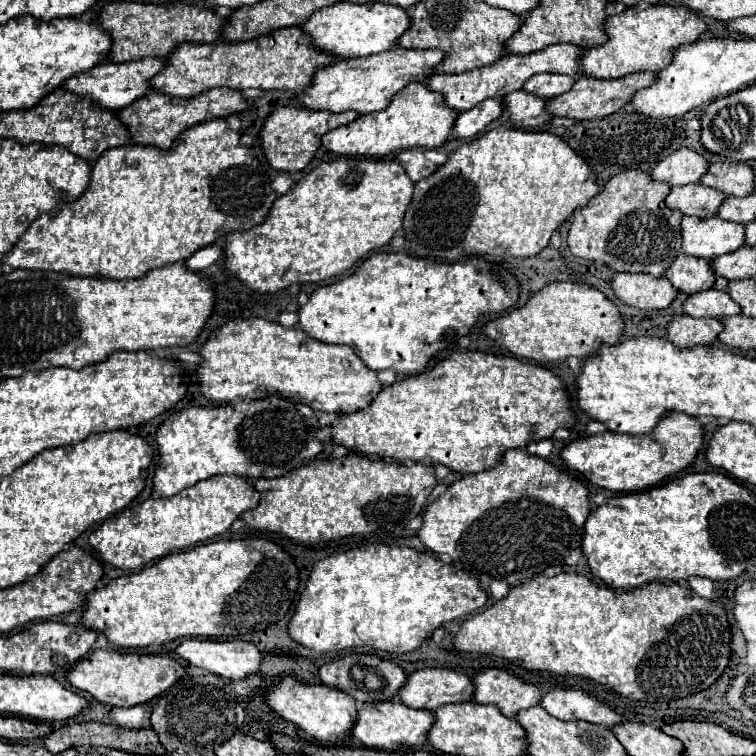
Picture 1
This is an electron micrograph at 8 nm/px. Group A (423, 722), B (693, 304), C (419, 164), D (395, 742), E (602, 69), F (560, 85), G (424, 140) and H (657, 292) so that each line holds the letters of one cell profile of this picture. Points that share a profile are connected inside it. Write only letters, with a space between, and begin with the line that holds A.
A D
B
C
E
F
G
H

